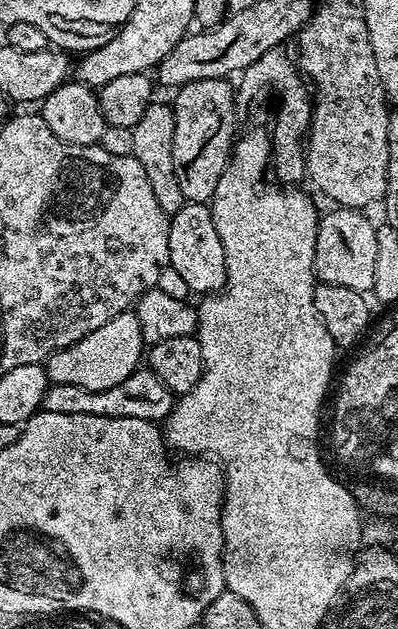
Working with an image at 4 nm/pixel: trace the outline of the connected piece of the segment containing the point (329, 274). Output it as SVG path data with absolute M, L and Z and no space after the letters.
M331 207L331 212L323 211L316 230L316 254L314 274L321 283L334 286L348 286L348 290L369 293L376 278L376 224L366 217L365 211L356 208Z

